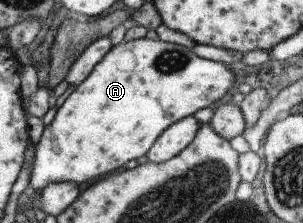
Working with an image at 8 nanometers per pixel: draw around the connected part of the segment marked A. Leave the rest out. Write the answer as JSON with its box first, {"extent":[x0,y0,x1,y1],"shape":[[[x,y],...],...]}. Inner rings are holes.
{"extent":[28,38,235,191],"shape":[[[139,38],[112,45],[87,78],[74,86],[57,108],[50,124],[44,126],[39,141],[34,145],[35,155],[28,185],[39,191],[51,182],[73,182],[81,186],[121,169],[129,160],[143,156],[169,125],[219,100],[235,81],[234,73],[225,63],[197,57],[185,46],[159,39]]]}

